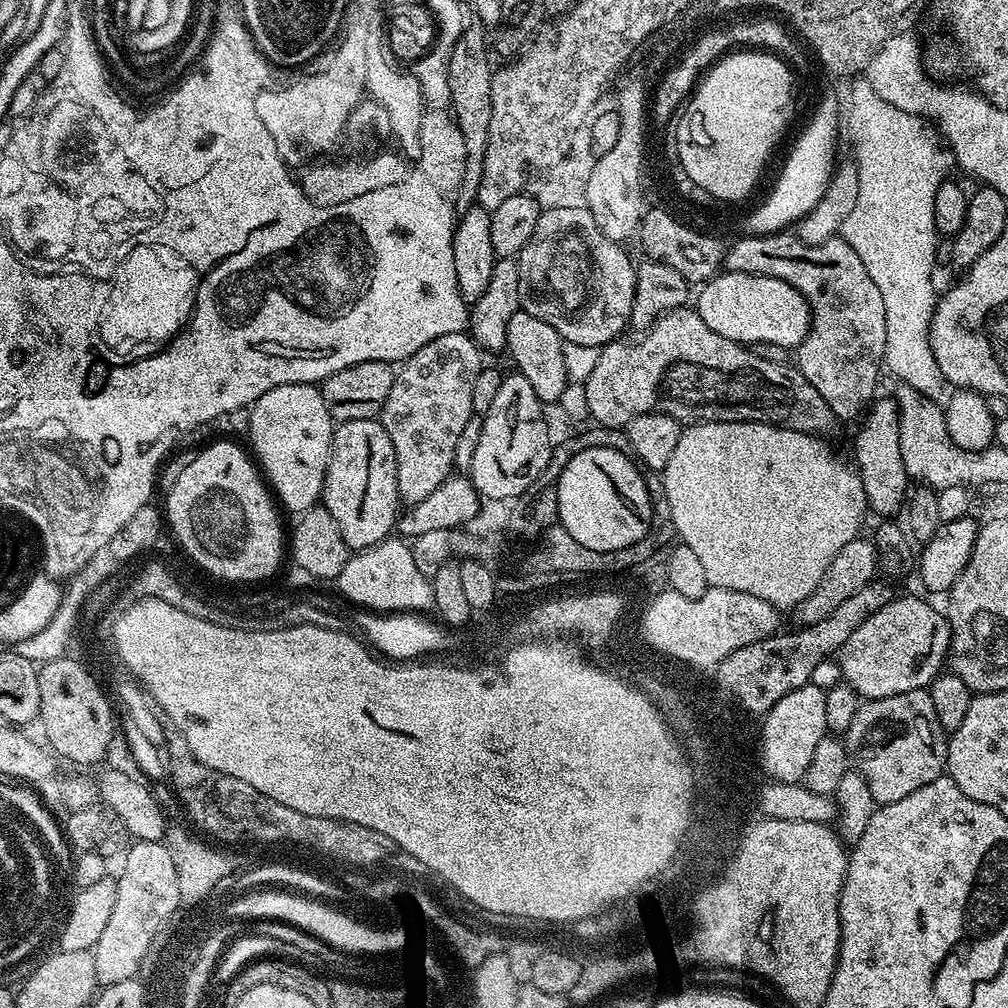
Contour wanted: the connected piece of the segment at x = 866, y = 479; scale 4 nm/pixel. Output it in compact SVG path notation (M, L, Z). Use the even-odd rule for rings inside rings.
M877 397L865 411L863 424L856 436L857 472L862 478L863 493L866 494L869 511L880 518L892 518L901 513L910 492L910 479L900 449L899 410L893 397Z

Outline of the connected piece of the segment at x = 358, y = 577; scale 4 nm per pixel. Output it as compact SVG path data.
M391 536L372 547L359 549L349 555L334 586L352 604L377 613L427 613L435 602L432 581L418 566L414 566L411 545L401 537Z

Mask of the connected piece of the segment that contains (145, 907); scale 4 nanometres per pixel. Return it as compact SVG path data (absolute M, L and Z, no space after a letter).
M137 840L123 853L124 865L115 877L118 898L114 898L114 910L102 929L102 938L91 949L97 985L133 979L152 948L156 924L172 911L173 904L179 904L181 885L173 876L173 854L167 843L158 840Z

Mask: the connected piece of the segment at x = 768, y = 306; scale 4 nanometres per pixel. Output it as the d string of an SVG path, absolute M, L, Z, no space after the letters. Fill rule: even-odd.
M721 271L699 289L700 297L694 300L694 311L714 330L714 334L722 334L722 338L730 338L745 346L755 346L774 342L774 346L786 346L790 350L799 348L806 338L808 325L812 322L812 314L808 311L808 303L786 282L769 276L755 276L745 272Z

